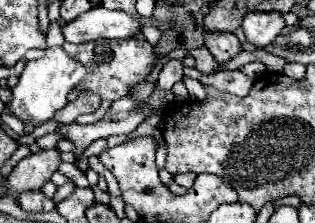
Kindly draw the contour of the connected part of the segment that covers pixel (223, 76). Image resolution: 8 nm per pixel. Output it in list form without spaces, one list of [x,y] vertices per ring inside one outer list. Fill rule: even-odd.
[[[184,67],[184,75],[194,77],[204,85],[214,85],[216,89],[224,89],[224,91],[228,91],[232,95],[238,95],[238,97],[248,95],[248,91],[254,85],[254,81],[238,69],[234,69],[234,71],[216,71],[214,75],[202,75],[198,69]]]

